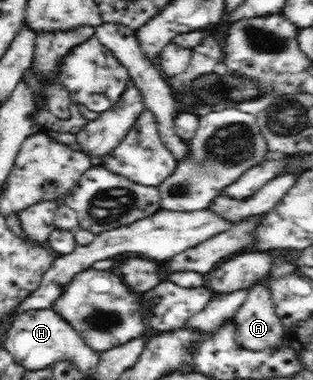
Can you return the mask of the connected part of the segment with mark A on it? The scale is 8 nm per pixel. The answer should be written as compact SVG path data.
M254 283L249 288L248 299L242 309L236 312L236 340L249 351L264 351L264 349L280 349L286 345L283 337L284 326L278 315L275 315L271 292L264 284Z

